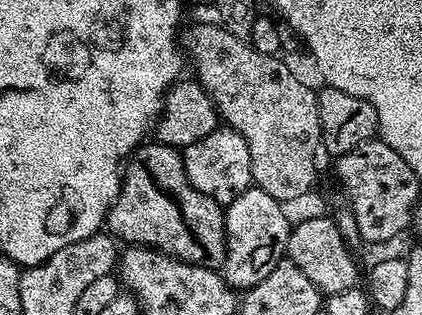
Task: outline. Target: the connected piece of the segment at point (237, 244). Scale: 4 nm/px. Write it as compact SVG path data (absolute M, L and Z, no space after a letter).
M254 186L247 188L245 194L237 197L232 204L226 205L223 221L227 235L227 253L221 275L232 288L252 288L284 259L293 224L292 221L287 221L283 208L280 201Z

